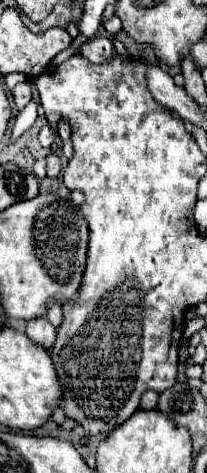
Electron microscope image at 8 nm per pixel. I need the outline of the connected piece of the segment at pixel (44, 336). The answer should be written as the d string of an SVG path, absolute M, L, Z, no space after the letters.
M45 318L43 320L31 320L27 322L27 336L43 346L45 350L51 350L53 344L55 344L55 338L57 338L57 332L55 332L55 326L51 326Z

